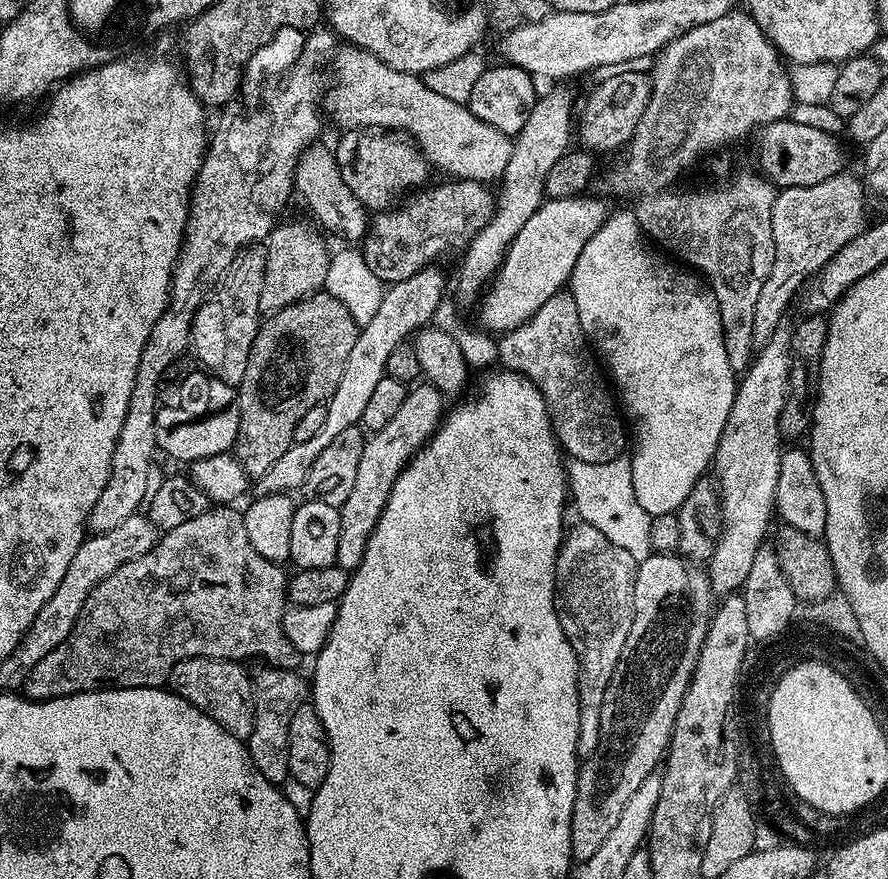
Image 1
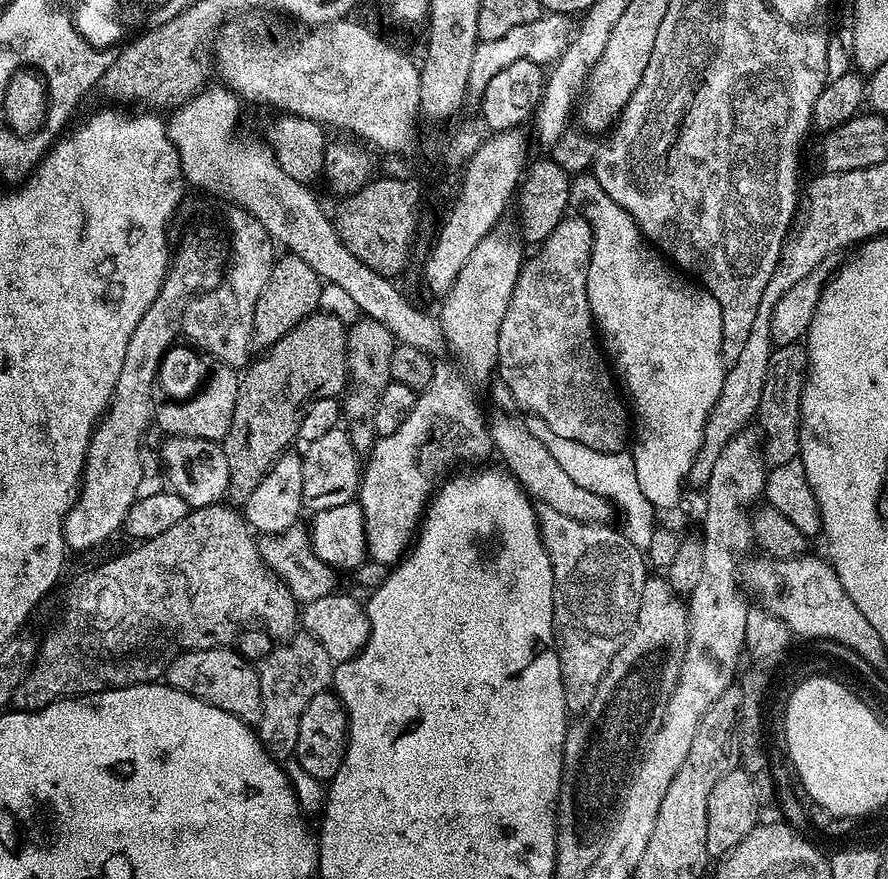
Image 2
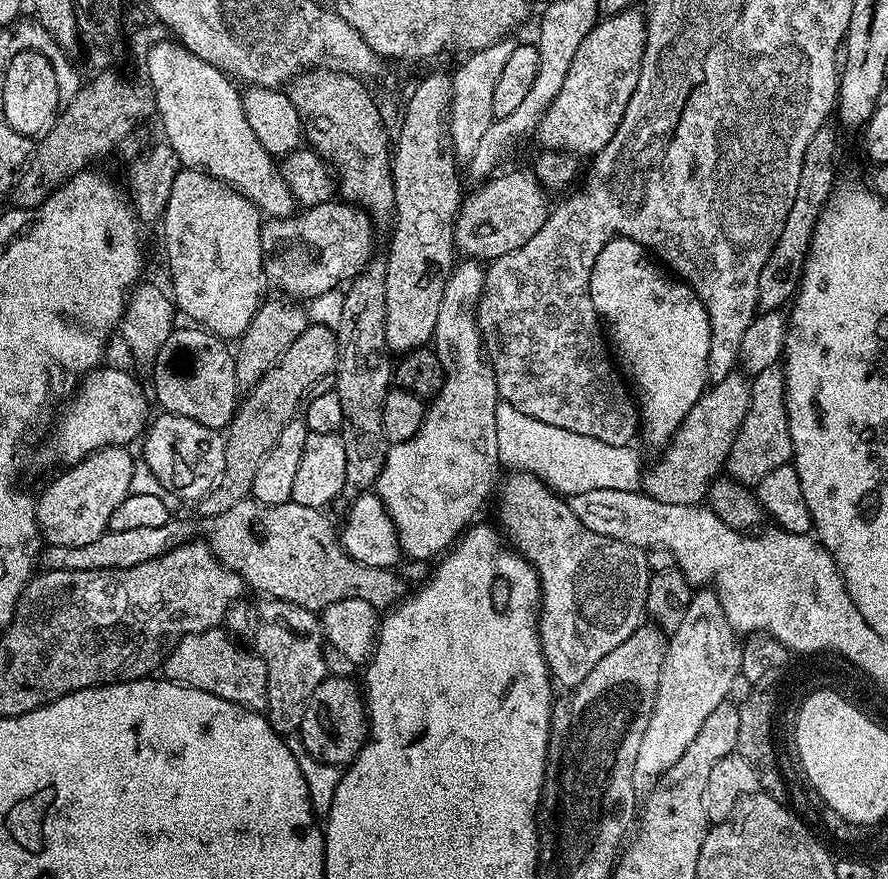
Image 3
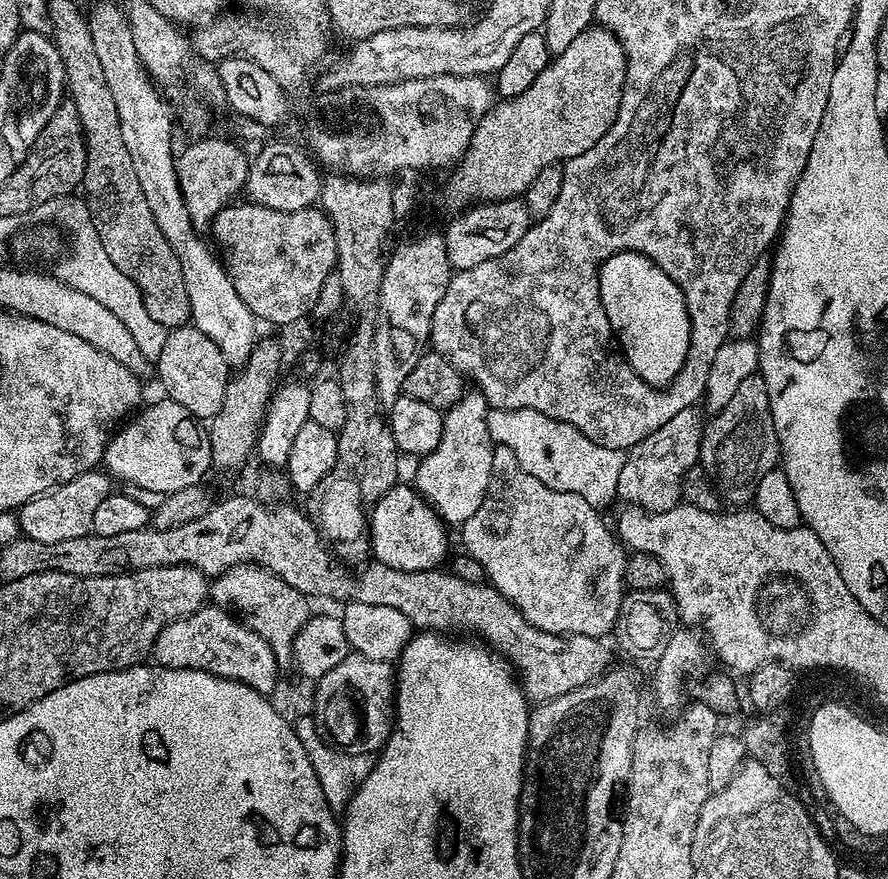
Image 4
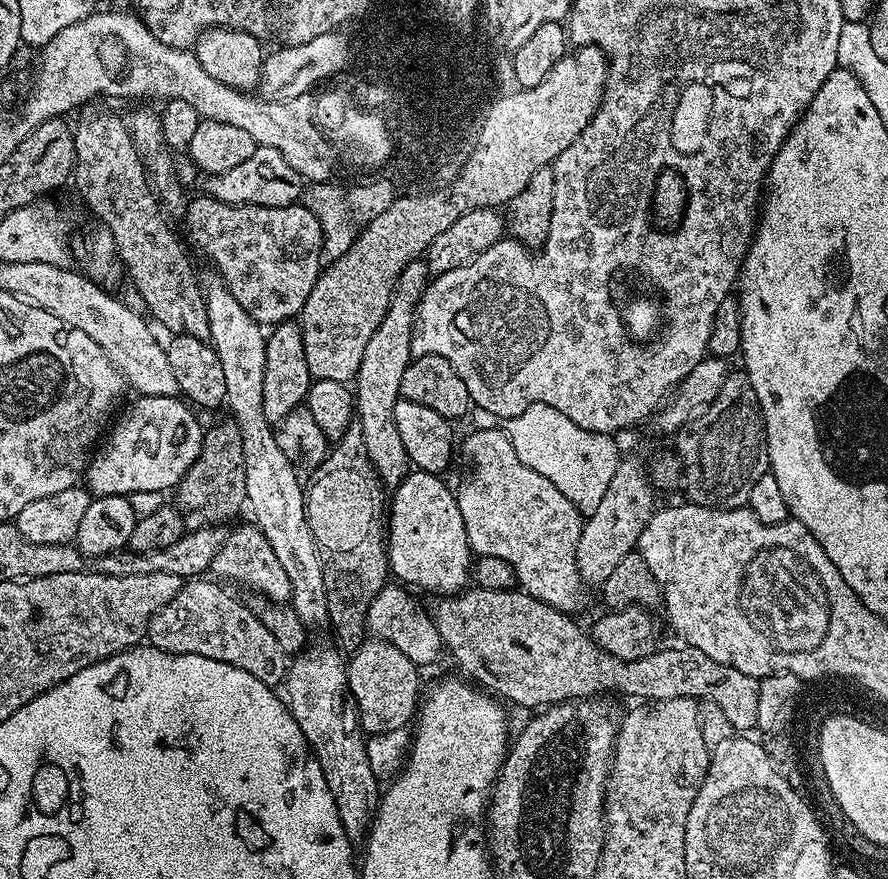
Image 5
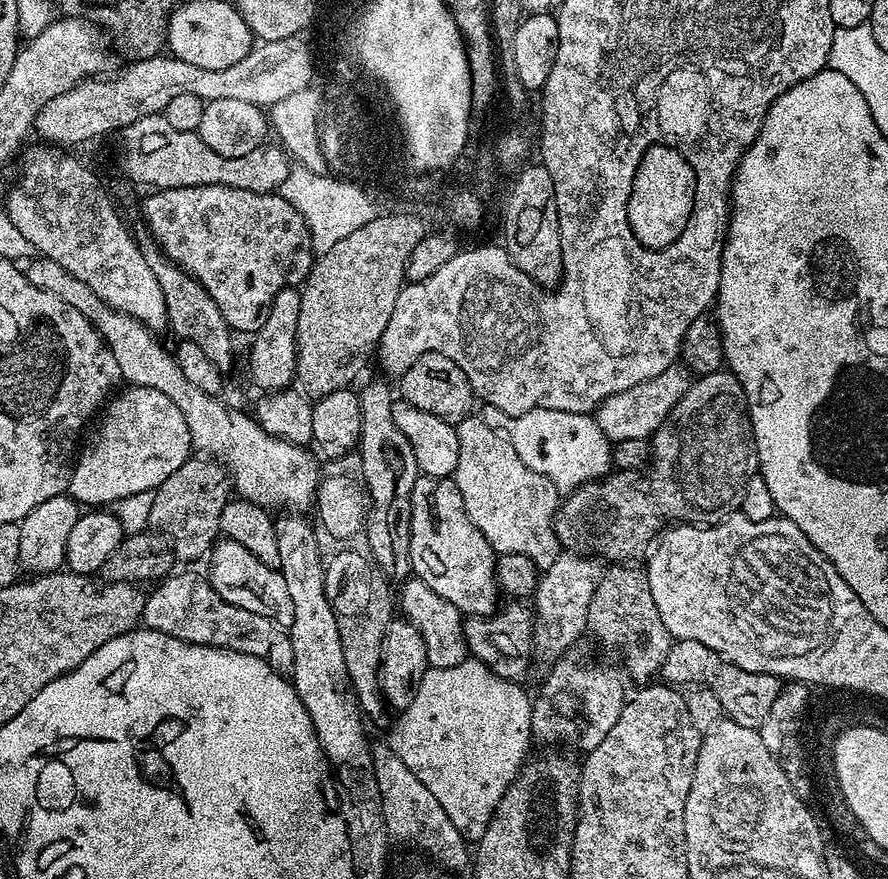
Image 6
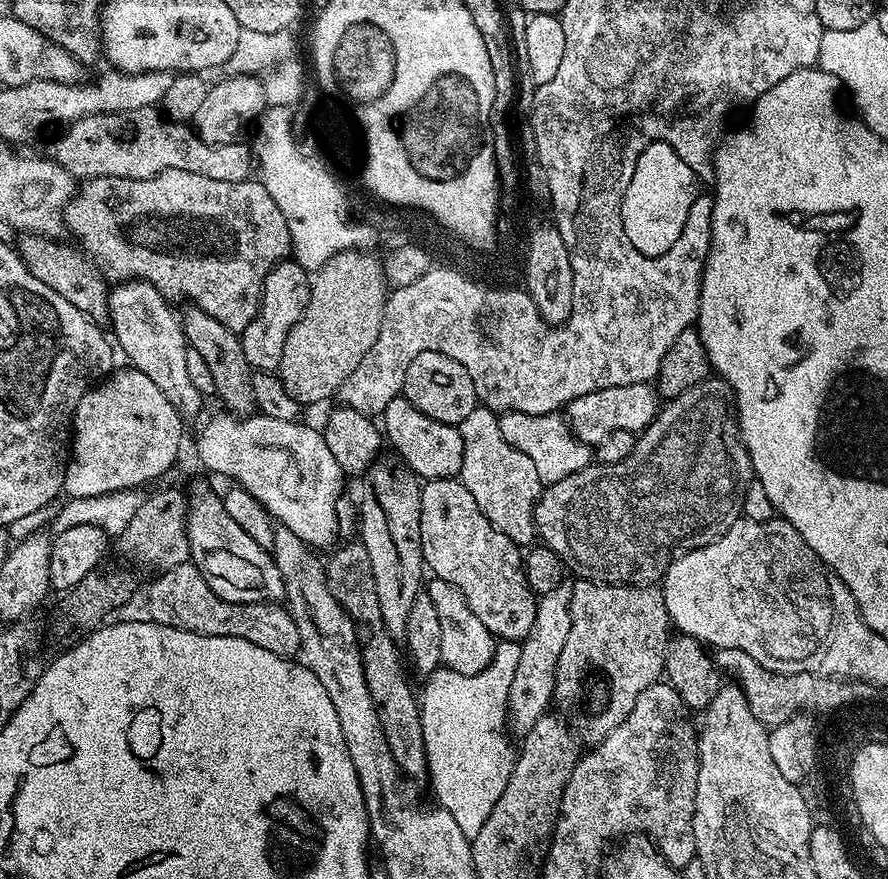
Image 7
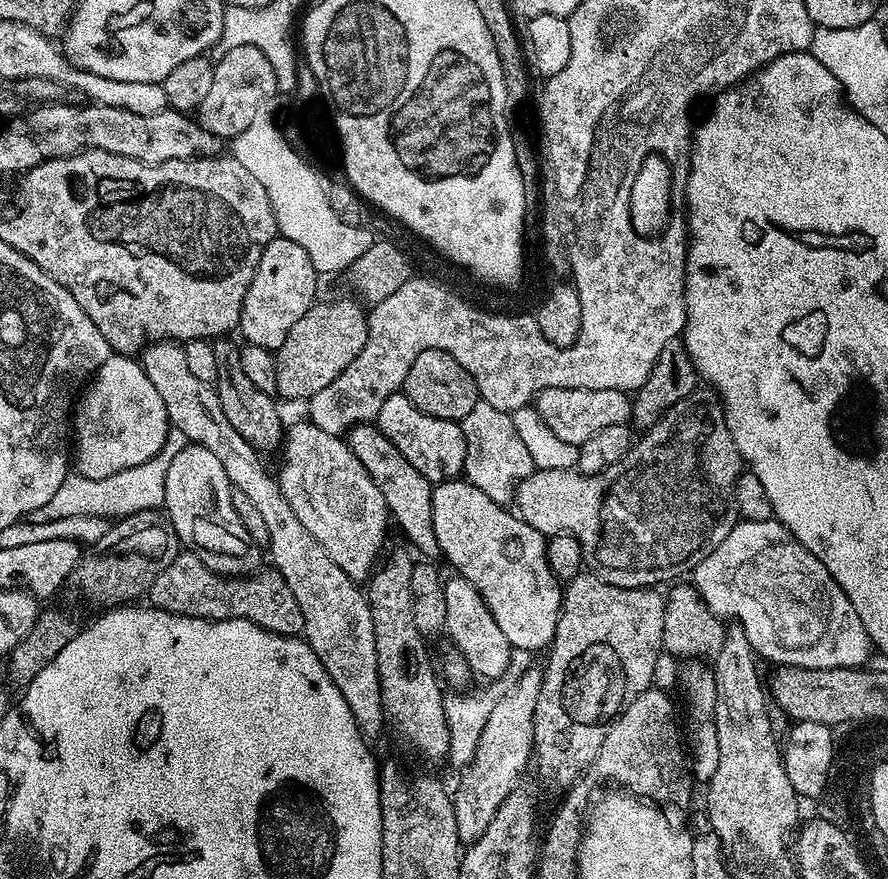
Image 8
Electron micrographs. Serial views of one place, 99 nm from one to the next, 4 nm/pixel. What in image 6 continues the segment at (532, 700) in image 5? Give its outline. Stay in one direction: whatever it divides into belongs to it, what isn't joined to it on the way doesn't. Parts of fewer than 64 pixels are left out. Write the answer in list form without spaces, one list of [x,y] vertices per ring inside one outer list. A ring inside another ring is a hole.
[[[508,602],[504,608],[490,616],[474,616],[464,621],[464,637],[468,643],[468,651],[475,659],[480,660],[494,674],[507,680],[523,681],[528,667],[534,661],[534,645],[532,642],[532,626],[534,612],[527,603]],[[676,640],[673,643],[658,676],[669,686],[703,686],[714,690],[718,702],[722,702],[722,710],[727,719],[738,722],[738,726],[757,730],[762,726],[762,722],[766,722],[766,714],[770,714],[770,706],[774,706],[782,687],[781,677],[765,672],[742,670],[734,666],[734,662],[722,658],[722,654],[710,650],[710,646],[702,646],[702,642],[693,640]]]

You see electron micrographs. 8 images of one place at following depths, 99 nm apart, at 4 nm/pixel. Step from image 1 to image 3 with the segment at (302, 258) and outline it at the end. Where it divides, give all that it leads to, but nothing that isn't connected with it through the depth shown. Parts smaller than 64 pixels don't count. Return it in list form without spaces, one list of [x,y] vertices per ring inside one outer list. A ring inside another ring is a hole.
[[[265,299],[261,303],[260,307],[256,309],[250,326],[246,326],[246,330],[235,345],[234,378],[241,389],[253,388],[279,362],[282,354],[286,354],[286,350],[290,350],[290,346],[294,346],[294,342],[308,328],[307,311],[291,299],[279,299]]]

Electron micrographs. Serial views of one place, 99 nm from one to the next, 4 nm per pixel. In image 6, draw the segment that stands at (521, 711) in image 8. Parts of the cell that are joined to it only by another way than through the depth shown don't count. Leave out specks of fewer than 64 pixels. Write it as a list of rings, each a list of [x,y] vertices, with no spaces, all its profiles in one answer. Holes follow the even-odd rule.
[[[561,551],[560,557],[539,577],[534,595],[534,623],[532,642],[534,652],[547,662],[555,662],[569,652],[575,644],[581,643],[588,632],[588,607],[598,582],[604,577],[601,561],[588,554]]]

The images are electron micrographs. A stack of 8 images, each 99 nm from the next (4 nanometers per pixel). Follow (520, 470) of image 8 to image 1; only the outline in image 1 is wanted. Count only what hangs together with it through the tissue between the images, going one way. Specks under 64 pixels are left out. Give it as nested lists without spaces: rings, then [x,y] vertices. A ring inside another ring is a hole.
[[[580,522],[577,528],[567,529],[564,543],[556,559],[556,607],[560,613],[560,625],[580,663],[578,678],[578,702],[580,703],[580,721],[578,722],[578,750],[581,758],[592,756],[600,745],[600,727],[602,726],[602,702],[606,690],[616,673],[618,662],[624,659],[626,638],[630,638],[630,626],[634,622],[634,582],[638,562],[630,558],[630,553],[622,546],[614,546],[602,530]]]

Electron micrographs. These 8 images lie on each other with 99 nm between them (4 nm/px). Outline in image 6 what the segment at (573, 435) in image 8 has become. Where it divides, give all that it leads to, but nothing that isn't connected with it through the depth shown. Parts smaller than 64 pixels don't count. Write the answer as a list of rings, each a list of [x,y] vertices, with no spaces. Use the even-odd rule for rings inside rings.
[[[673,366],[630,390],[612,394],[599,404],[594,413],[598,426],[602,426],[602,434],[606,434],[606,438],[613,442],[630,438],[648,440],[667,422],[689,385],[689,369]]]

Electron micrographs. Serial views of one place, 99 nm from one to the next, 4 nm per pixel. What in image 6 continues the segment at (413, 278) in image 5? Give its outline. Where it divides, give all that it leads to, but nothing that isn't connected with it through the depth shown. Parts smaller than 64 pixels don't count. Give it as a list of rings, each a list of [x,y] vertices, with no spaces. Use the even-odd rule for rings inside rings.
[[[376,380],[359,389],[360,443],[358,451],[362,458],[362,474],[368,487],[368,534],[374,561],[384,575],[396,582],[409,579],[410,562],[410,514],[414,482],[422,475],[414,450],[406,442],[406,434],[394,423],[392,393],[382,381]]]

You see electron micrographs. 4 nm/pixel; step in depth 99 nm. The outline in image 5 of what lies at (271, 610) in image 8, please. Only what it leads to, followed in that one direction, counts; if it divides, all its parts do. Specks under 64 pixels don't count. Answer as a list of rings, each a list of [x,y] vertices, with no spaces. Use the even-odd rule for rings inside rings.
[[[192,578],[181,583],[180,592],[162,610],[153,612],[148,623],[147,643],[151,647],[163,652],[173,652],[174,654],[202,654],[202,658],[214,658],[218,662],[226,662],[230,666],[238,666],[246,670],[246,674],[254,674],[258,682],[263,684],[279,685],[286,676],[286,653],[282,646],[278,646],[278,638],[262,626],[262,622],[257,618],[255,611],[251,607],[247,608],[240,600],[235,600],[227,592],[223,583],[212,578]]]

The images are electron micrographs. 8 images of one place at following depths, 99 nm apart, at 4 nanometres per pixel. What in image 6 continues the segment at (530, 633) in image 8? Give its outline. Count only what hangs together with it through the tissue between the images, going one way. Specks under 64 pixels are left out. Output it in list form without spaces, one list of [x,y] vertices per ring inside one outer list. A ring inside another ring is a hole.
[[[421,475],[414,482],[412,491],[412,513],[410,514],[410,562],[411,575],[415,579],[426,582],[434,594],[442,594],[446,602],[450,602],[465,617],[490,616],[497,611],[496,596],[496,560],[498,554],[486,542],[482,530],[470,522],[470,514],[466,514],[466,506],[462,502],[462,494],[458,490],[455,479],[443,476]]]

